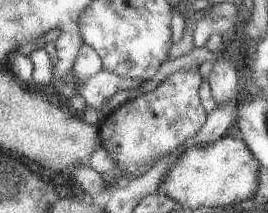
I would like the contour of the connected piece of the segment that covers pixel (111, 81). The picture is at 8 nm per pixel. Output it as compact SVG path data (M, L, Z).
M101 72L98 76L89 77L87 81L79 83L75 87L75 95L79 95L85 101L86 107L91 107L94 112L101 111L105 101L117 91L135 90L141 83L141 79L127 79L115 76L113 73Z

